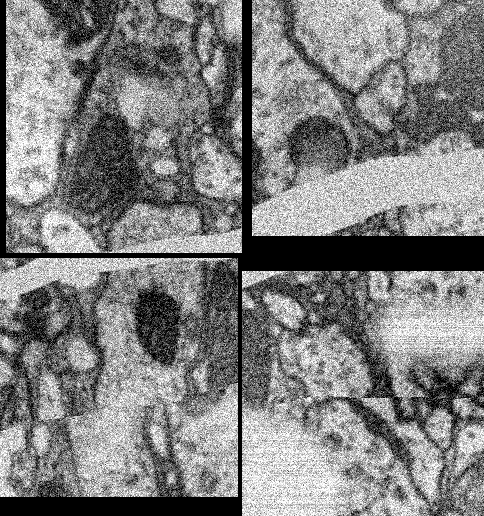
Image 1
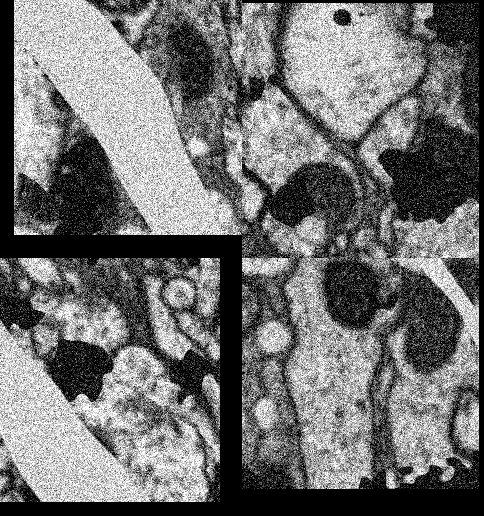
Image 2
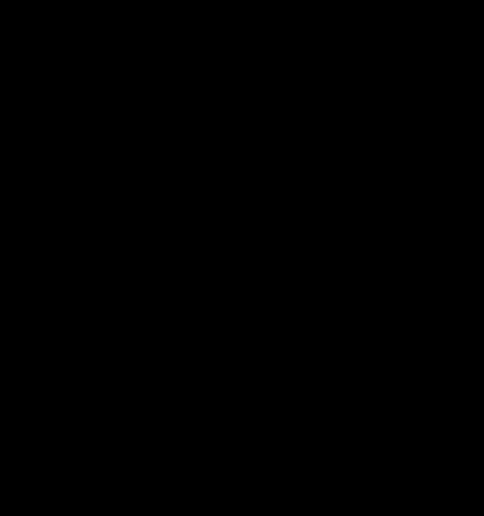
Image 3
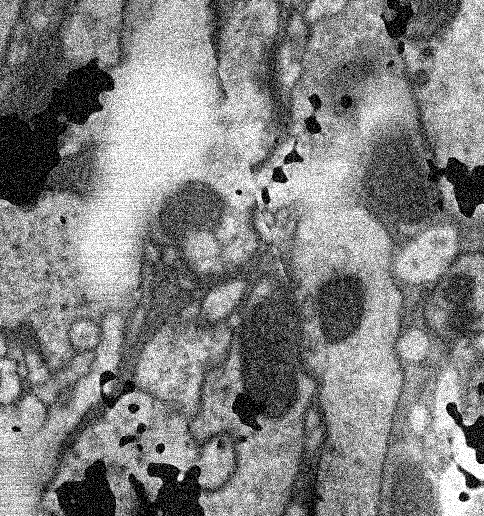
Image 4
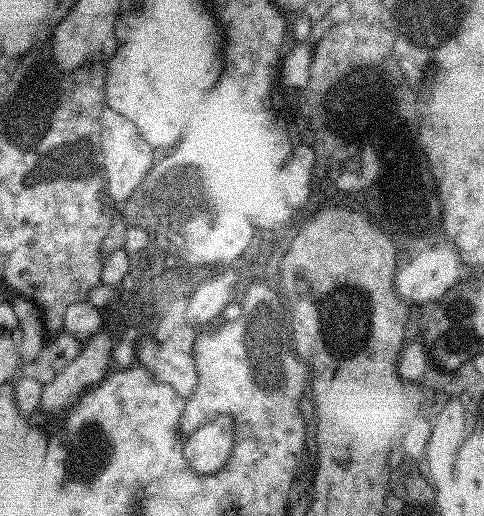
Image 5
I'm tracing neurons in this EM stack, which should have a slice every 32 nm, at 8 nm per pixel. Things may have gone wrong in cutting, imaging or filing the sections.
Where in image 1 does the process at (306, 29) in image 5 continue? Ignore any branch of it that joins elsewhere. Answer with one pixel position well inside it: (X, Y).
(204, 33)

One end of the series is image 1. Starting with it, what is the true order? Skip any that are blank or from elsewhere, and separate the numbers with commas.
1, 4, 2, 5

